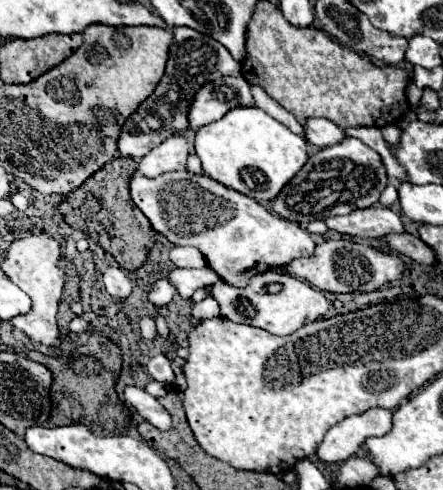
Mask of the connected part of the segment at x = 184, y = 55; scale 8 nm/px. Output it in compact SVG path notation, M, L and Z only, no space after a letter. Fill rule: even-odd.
M174 27L174 41L170 47L170 59L166 65L166 73L160 79L156 93L152 93L122 125L122 133L118 137L118 157L144 157L152 147L162 143L174 133L182 133L188 129L188 107L194 99L194 93L208 81L218 77L238 77L240 63L230 55L230 51L218 43L216 39L202 35L190 27Z

